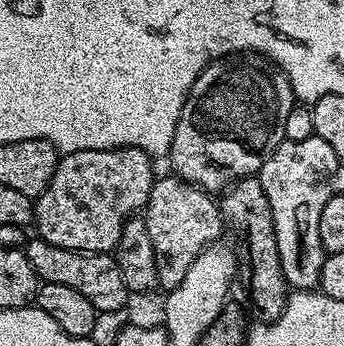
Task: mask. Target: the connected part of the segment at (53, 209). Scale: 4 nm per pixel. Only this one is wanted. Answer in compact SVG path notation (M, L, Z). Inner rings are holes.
M135 147L63 154L44 193L33 200L37 238L73 251L113 252L126 220L143 210L156 178L155 160Z

